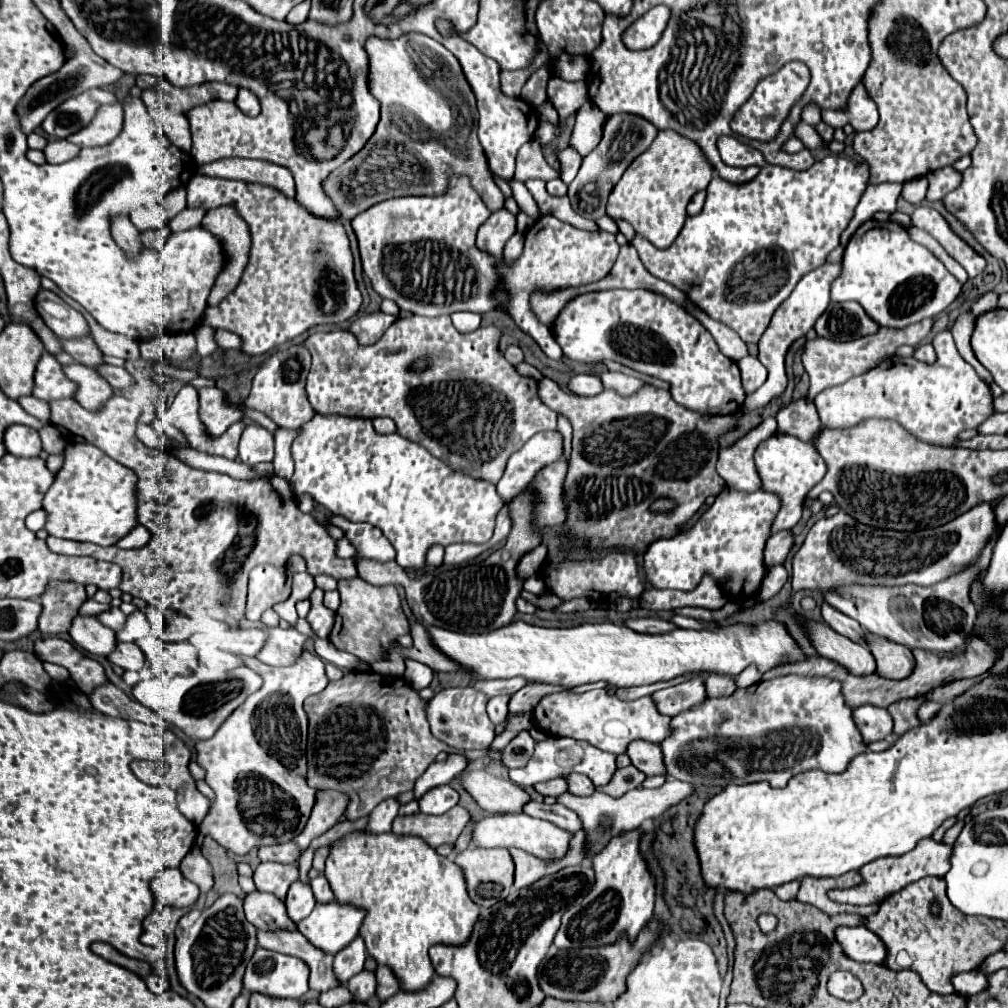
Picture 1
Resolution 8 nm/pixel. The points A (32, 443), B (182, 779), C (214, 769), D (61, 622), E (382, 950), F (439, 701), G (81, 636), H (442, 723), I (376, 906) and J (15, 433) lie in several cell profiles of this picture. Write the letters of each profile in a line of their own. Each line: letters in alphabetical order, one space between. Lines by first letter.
A J
B
C
D
E I
F H
G

